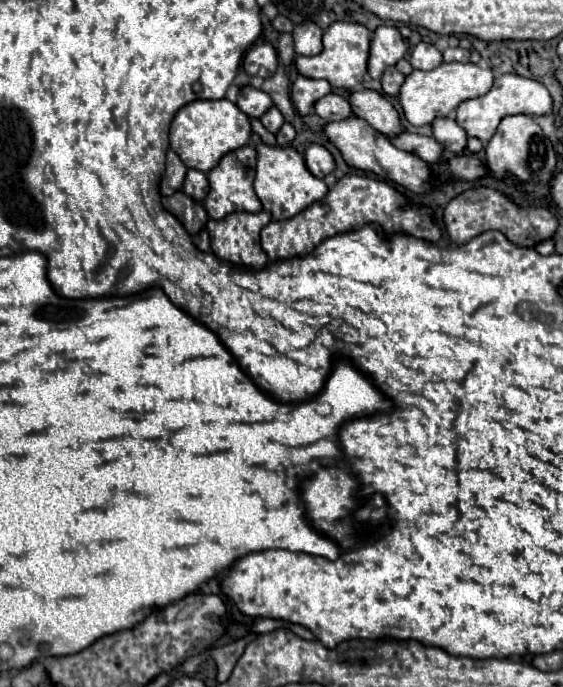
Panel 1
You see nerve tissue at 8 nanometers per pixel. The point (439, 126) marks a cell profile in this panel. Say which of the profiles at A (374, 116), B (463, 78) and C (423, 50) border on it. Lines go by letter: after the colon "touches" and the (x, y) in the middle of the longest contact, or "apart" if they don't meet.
A: apart
B: touches (439, 117)
C: apart

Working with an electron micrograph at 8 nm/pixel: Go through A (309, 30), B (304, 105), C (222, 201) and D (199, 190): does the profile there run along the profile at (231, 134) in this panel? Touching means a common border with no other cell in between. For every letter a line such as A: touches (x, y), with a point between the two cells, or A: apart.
A: apart
B: apart
C: touches (227, 153)
D: touches (198, 169)

